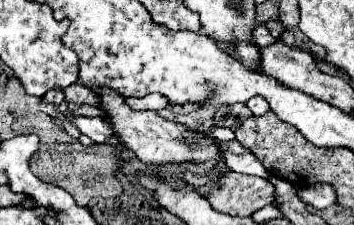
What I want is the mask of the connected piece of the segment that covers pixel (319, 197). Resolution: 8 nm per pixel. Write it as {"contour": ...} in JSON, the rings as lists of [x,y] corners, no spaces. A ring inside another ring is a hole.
{"contour":[[[309,185],[309,187],[303,187],[299,189],[299,199],[307,205],[311,205],[313,209],[327,209],[329,205],[337,203],[337,193],[331,185]]]}

